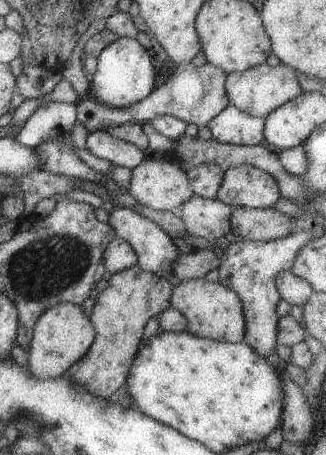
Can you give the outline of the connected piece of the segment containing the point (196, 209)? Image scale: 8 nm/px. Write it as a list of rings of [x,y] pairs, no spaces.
[[[193,194],[178,206],[176,213],[188,234],[212,242],[230,232],[231,211],[231,207],[217,198],[205,199]]]

